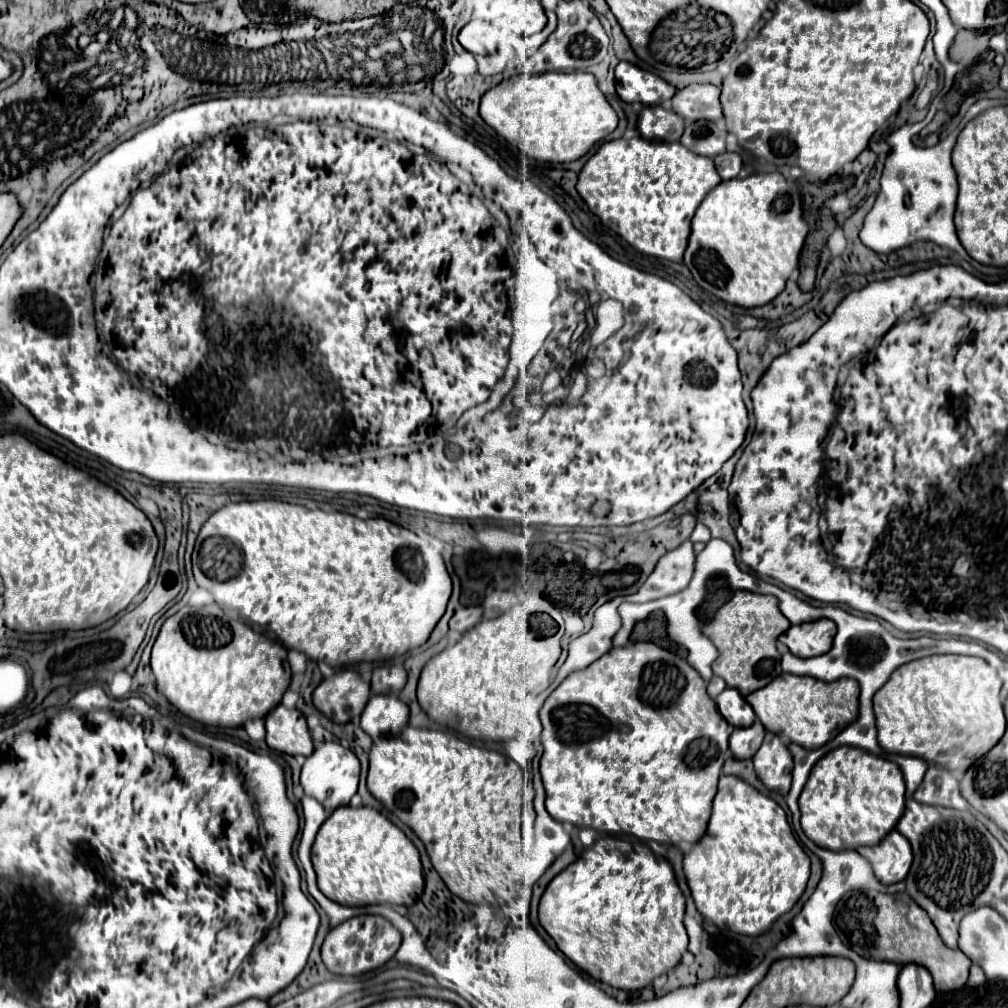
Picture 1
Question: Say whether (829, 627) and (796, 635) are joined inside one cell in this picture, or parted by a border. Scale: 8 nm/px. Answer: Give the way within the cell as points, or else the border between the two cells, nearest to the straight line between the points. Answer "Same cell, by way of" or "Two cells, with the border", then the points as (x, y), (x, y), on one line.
Same cell, by way of (811, 634)

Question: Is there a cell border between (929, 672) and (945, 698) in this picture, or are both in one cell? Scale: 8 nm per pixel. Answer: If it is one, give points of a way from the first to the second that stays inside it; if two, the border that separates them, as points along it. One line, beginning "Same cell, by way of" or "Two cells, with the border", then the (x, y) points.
Same cell, by way of (939, 685)

